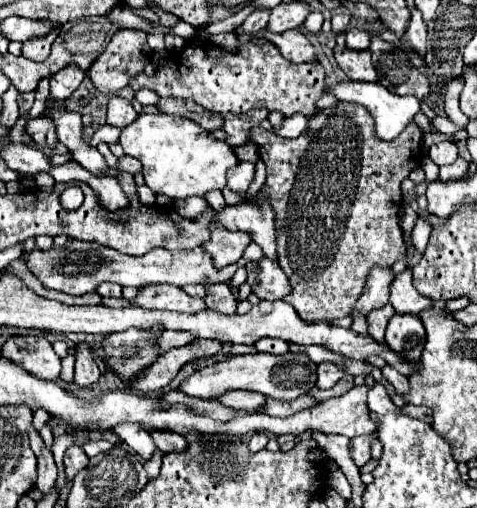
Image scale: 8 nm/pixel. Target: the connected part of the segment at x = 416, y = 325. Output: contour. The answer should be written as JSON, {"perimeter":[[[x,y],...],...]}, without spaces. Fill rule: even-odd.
{"perimeter":[[[394,315],[386,329],[386,345],[406,361],[418,361],[426,343],[426,331],[418,315]]]}

